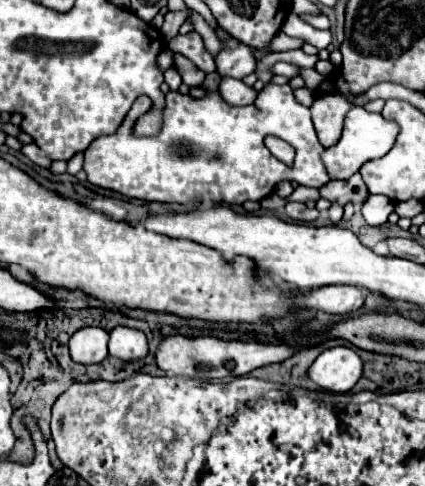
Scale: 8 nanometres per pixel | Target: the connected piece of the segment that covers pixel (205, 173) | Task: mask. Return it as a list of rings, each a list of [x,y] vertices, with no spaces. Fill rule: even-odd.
[[[267,84],[255,104],[243,108],[227,104],[219,90],[205,92],[199,100],[189,94],[169,92],[159,134],[135,136],[135,122],[149,110],[151,100],[139,96],[117,132],[95,140],[85,150],[83,170],[87,182],[147,202],[197,206],[199,202],[243,204],[247,200],[263,200],[281,180],[309,188],[321,188],[331,180],[321,160],[325,148],[317,140],[311,112],[295,100],[289,86]],[[267,136],[277,136],[295,148],[293,166],[285,166],[269,152],[265,146]]]

